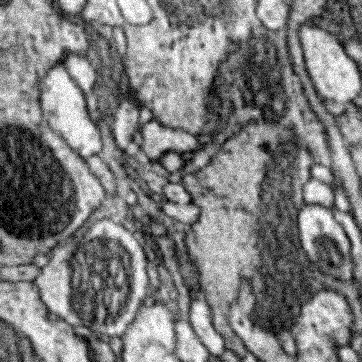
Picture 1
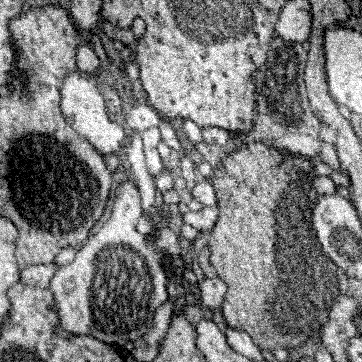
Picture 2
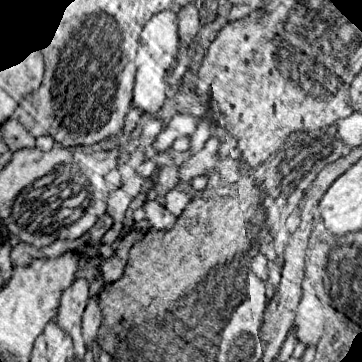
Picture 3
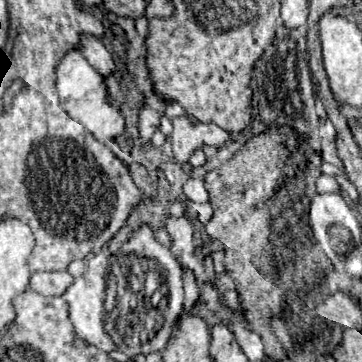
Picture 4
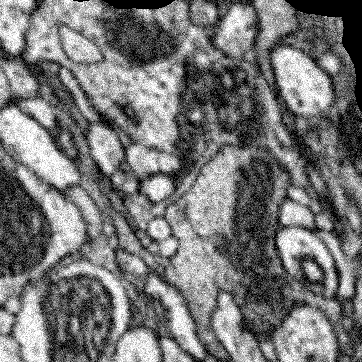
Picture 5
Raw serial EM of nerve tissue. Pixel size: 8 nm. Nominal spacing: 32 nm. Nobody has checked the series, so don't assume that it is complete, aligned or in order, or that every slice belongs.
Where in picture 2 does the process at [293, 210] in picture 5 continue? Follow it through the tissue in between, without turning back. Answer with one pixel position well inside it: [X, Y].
[321, 185]

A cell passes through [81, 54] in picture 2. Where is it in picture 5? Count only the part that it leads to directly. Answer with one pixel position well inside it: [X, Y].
[37, 108]

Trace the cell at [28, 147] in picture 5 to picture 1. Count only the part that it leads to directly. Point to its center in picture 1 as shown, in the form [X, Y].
[67, 110]

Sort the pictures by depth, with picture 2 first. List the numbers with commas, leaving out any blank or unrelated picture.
2, 3, 4, 1, 5

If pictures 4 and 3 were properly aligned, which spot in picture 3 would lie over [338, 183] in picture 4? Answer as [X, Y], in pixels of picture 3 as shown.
[271, 278]

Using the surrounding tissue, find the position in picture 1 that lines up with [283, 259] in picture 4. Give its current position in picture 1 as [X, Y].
[269, 269]

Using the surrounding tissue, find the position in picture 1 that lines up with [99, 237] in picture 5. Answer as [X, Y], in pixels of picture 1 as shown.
[117, 199]

